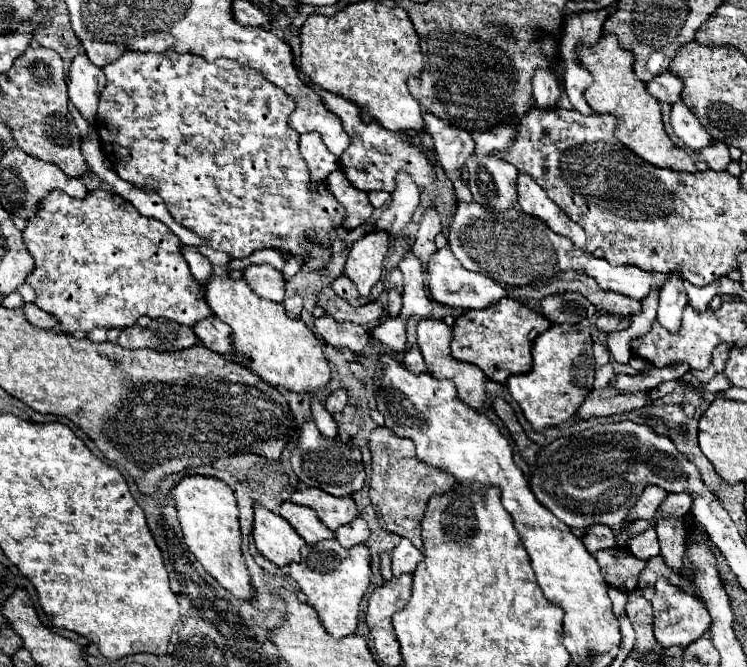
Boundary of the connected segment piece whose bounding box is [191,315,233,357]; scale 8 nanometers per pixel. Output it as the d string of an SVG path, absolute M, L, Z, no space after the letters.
M215 315L197 321L191 329L201 339L201 343L205 347L209 347L211 351L223 353L225 357L233 357L233 351L231 351L231 331Z

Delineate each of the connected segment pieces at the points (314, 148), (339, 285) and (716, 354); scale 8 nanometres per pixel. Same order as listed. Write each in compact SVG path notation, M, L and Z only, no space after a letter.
M305 133L305 135L301 135L299 149L301 149L301 155L305 157L305 161L309 165L313 183L325 181L329 177L329 173L339 167L339 159L333 157L327 151L321 135L317 135L317 133Z
M341 275L339 279L335 279L331 287L333 287L333 291L335 291L339 297L347 299L353 307L361 307L361 305L365 305L365 303L371 301L371 299L361 299L361 295L357 295L357 289L353 287L353 281L349 281L345 275Z
M721 344L714 349L711 363L713 363L713 367L715 367L717 373L723 371L723 367L725 367L725 359L728 359L731 348L730 345Z

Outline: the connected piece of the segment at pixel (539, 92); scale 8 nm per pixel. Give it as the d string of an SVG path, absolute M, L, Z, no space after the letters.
M537 69L537 75L533 79L533 95L535 95L539 109L547 111L547 109L557 107L561 89L559 89L555 75L549 73L547 69Z

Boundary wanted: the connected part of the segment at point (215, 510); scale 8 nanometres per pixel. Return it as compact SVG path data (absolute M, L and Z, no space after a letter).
M189 475L179 479L171 497L175 501L175 509L179 515L179 523L183 529L185 545L197 557L197 561L207 569L207 573L217 579L227 591L241 599L251 599L253 587L249 581L249 573L241 555L241 531L237 519L237 501L233 491L217 477L209 475Z

